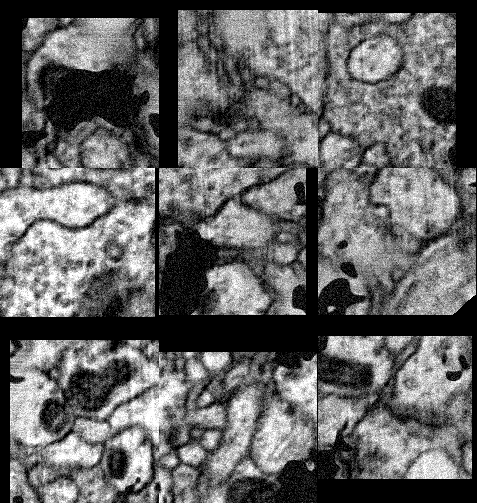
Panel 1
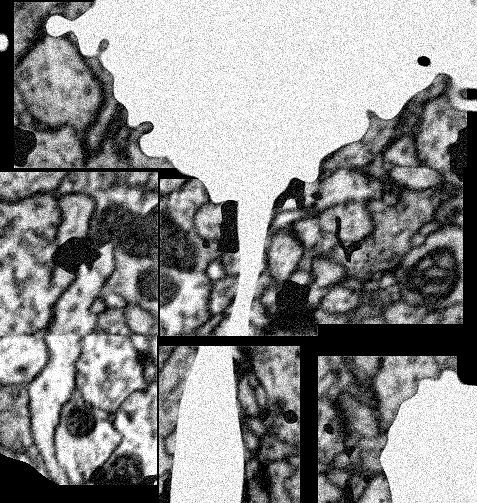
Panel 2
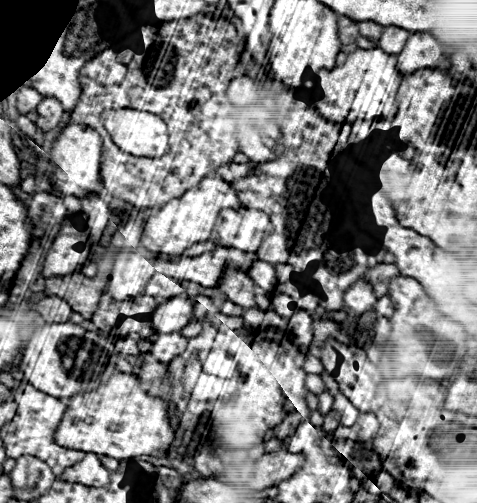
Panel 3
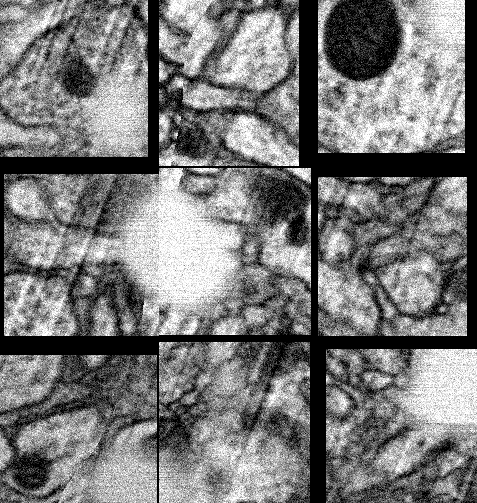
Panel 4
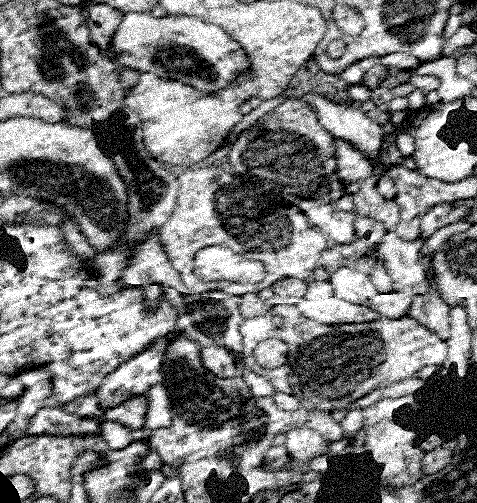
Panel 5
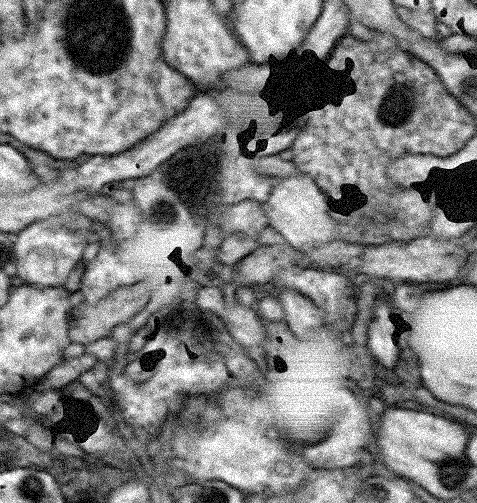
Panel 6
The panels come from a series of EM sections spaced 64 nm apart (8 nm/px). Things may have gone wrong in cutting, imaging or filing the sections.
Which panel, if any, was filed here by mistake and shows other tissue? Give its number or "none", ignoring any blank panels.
5

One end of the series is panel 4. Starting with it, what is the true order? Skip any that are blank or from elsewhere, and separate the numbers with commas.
4, 6, 2, 3, 1

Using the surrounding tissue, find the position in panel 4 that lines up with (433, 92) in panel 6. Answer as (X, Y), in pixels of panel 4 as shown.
(38, 62)

